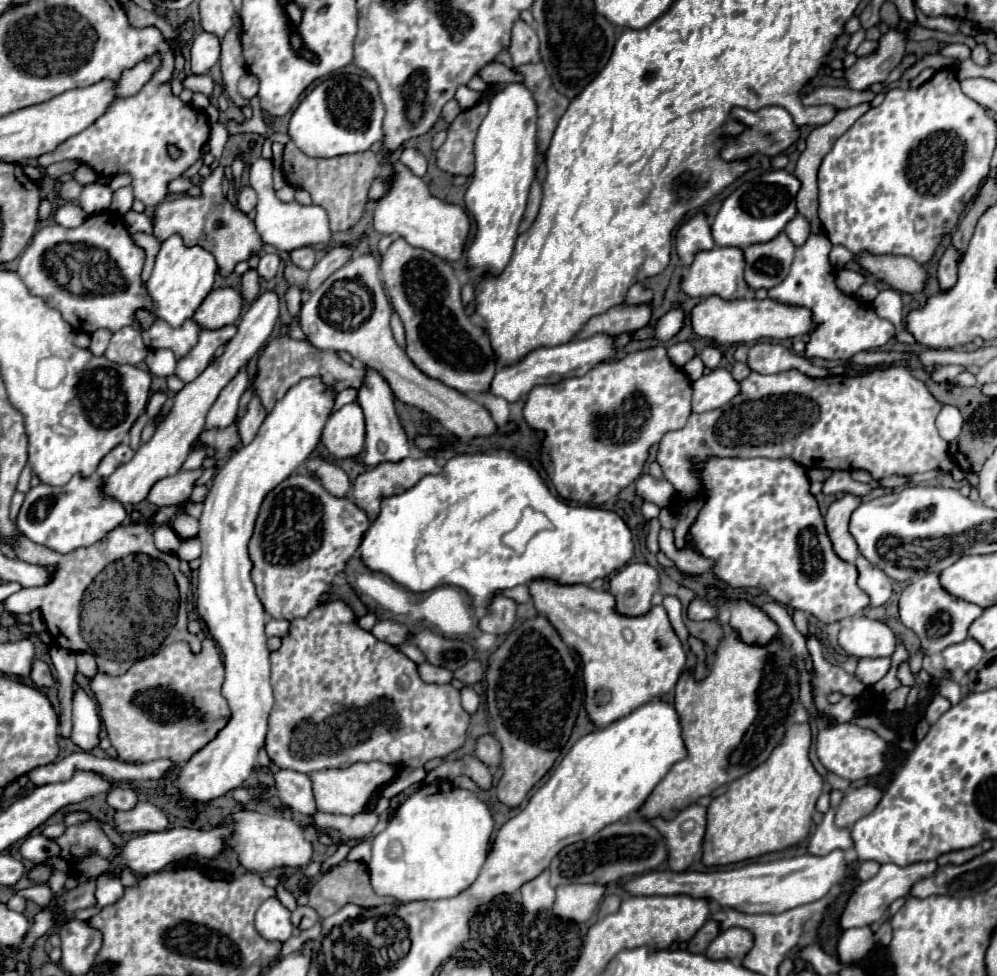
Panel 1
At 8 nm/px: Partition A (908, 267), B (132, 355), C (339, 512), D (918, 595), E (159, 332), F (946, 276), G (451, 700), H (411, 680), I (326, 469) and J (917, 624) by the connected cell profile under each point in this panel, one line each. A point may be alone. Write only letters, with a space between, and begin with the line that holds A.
A
B
C
D J
E
F
G H
I

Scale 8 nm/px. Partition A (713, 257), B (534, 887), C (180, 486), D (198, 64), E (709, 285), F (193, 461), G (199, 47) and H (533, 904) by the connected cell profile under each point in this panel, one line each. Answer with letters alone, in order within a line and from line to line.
A E
B H
C
D G
F

